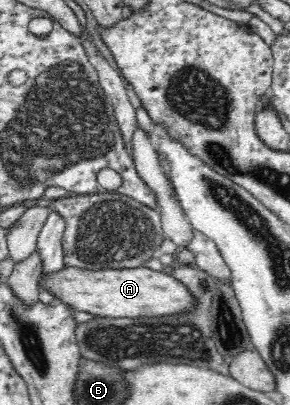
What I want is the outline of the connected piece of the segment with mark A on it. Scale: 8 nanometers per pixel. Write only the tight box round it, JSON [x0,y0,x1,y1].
[41,267,196,318]

